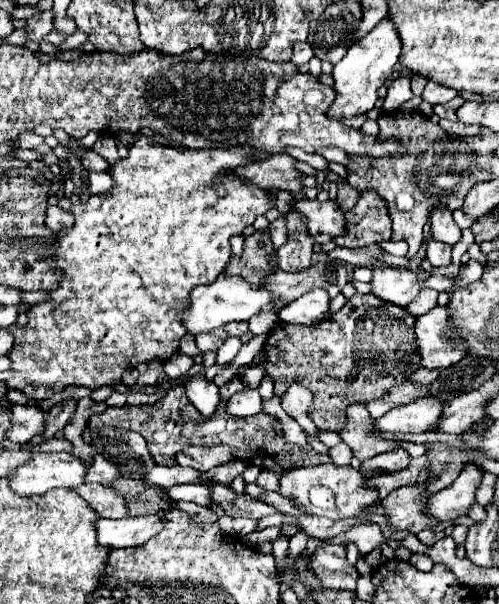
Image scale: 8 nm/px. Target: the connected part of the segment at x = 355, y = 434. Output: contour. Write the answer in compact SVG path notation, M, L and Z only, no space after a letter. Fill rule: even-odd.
M365 401L349 405L347 423L339 435L353 449L353 455L359 457L361 461L371 459L387 449L403 447L407 443L407 441L399 441L399 439L381 437L381 431L375 429L375 419L367 413Z

